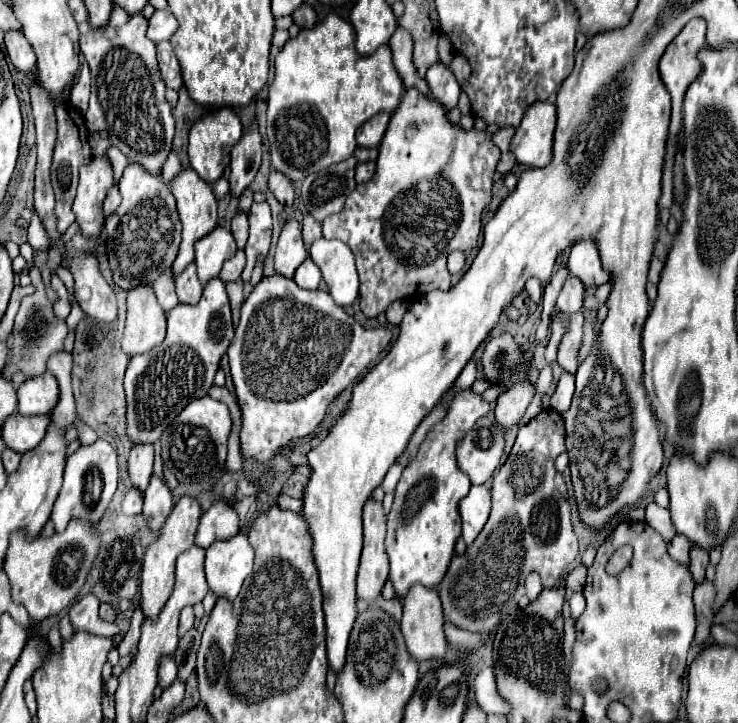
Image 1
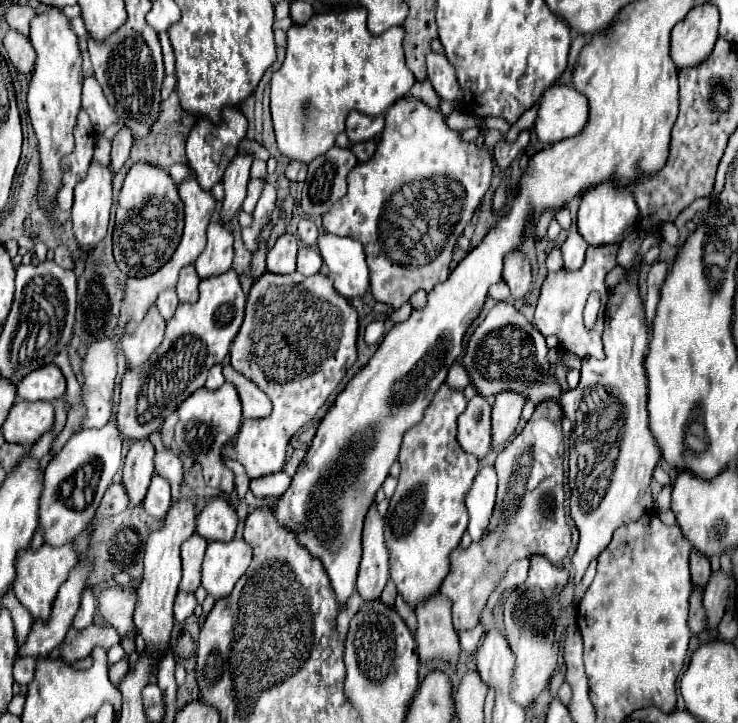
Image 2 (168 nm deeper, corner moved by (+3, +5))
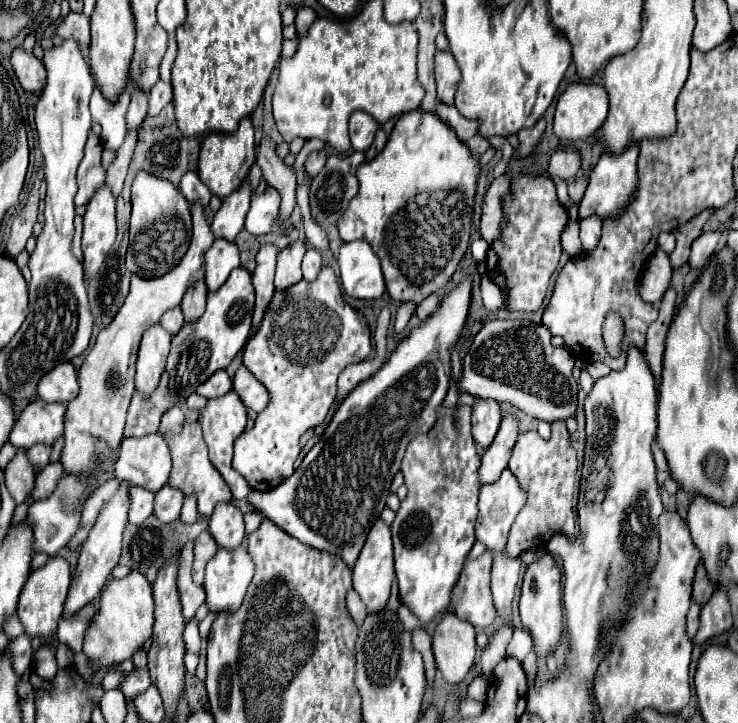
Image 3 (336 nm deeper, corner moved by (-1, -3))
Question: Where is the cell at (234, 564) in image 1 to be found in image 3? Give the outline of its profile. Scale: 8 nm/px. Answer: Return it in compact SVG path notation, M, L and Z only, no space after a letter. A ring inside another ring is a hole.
M220 548L218 554L208 562L206 566L206 578L204 578L204 588L206 588L206 606L210 612L236 612L244 600L246 588L254 576L254 562L246 548L236 548L236 550L226 550Z

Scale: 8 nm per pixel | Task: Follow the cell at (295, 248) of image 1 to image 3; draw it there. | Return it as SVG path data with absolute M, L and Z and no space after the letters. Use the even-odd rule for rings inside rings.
M294 242L288 248L284 248L278 254L278 266L276 266L276 290L284 290L290 288L294 284L298 284L302 280L302 270L300 270L300 262L302 256L306 252L306 244L304 242Z

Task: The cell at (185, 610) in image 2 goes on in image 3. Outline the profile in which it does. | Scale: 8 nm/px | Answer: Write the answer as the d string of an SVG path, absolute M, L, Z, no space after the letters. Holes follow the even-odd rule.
M188 540L180 550L180 568L178 568L178 592L182 600L182 614L186 620L194 618L194 612L204 604L204 588L192 582L192 548L194 542Z

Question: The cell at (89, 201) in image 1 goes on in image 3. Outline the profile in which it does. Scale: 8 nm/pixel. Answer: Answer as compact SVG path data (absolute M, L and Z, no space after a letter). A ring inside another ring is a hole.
M108 186L96 190L84 214L84 274L86 280L98 276L108 250L116 240L116 198Z

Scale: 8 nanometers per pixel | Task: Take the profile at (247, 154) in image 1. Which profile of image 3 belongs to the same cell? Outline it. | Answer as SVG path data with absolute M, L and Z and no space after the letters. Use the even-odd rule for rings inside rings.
M244 182L234 194L222 200L222 206L214 214L214 220L212 220L212 234L216 238L234 242L238 232L244 228L244 218L250 208L250 196L252 196L250 184Z

